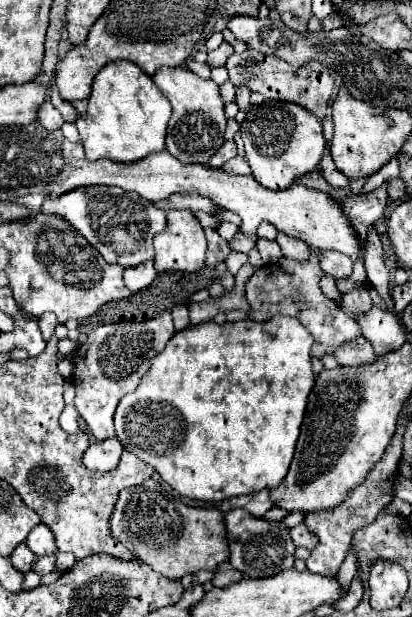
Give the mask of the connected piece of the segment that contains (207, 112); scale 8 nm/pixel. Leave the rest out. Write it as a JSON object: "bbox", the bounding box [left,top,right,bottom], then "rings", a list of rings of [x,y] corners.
{"bbox":[152,66,226,164],"rings":[[[162,66],[156,70],[152,80],[172,104],[166,150],[172,156],[176,156],[180,162],[206,164],[210,156],[214,156],[214,152],[220,148],[220,144],[224,144],[226,118],[224,118],[224,102],[220,98],[218,86],[212,80],[196,76],[186,66],[178,66],[178,68]]]}

